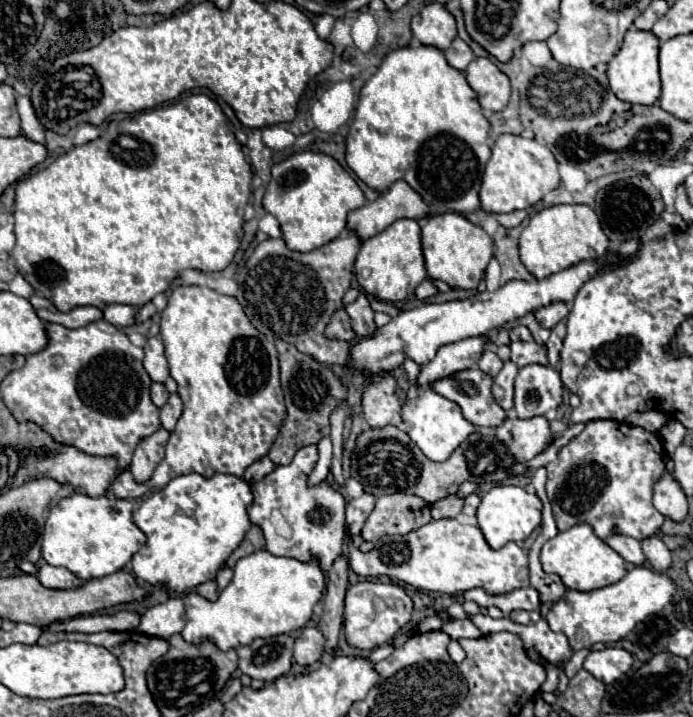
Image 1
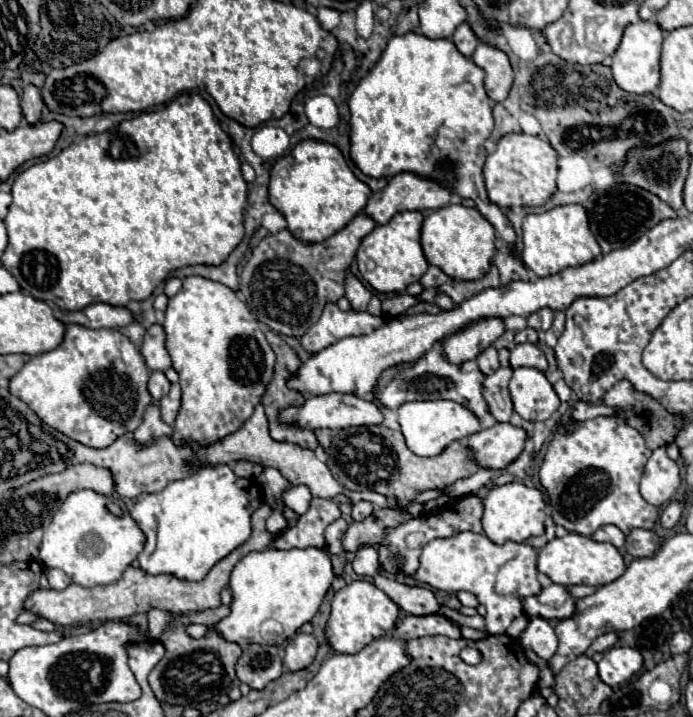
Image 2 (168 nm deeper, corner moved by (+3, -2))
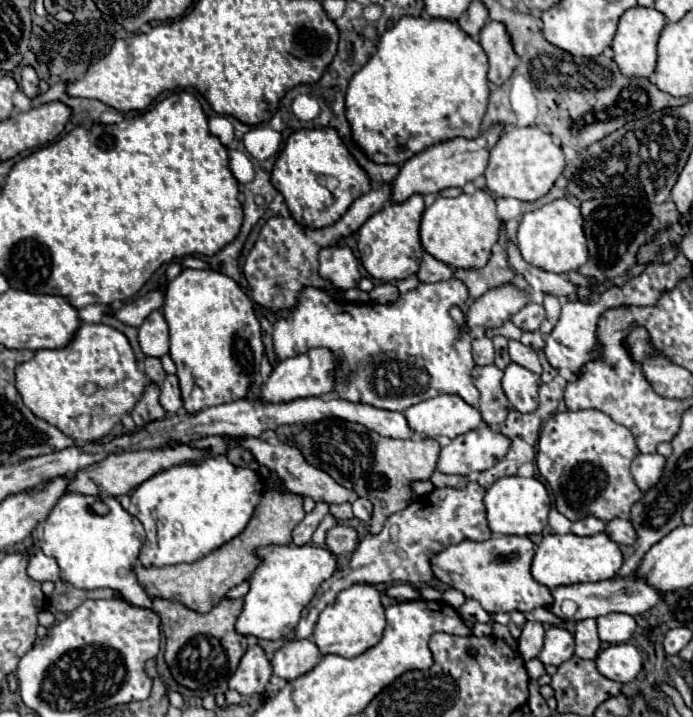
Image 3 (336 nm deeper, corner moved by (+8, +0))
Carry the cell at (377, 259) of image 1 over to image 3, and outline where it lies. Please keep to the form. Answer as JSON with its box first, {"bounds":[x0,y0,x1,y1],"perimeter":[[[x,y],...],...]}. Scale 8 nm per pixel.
{"bounds":[357,195,423,281],"perimeter":[[[413,195],[405,203],[389,203],[383,207],[379,213],[369,217],[357,237],[357,249],[359,249],[359,259],[367,273],[377,279],[377,281],[401,281],[419,271],[423,247],[419,241],[419,223],[423,215],[423,197]]]}

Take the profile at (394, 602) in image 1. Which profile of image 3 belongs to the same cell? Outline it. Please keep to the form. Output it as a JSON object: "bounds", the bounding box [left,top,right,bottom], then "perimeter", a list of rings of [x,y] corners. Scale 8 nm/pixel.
{"bounds":[313,583,385,657],"perimeter":[[[357,583],[351,585],[349,589],[343,589],[337,595],[335,603],[323,609],[313,629],[313,637],[315,637],[315,645],[325,655],[333,653],[341,657],[357,657],[369,647],[379,643],[383,627],[385,627],[385,609],[381,605],[381,593],[373,585]]]}

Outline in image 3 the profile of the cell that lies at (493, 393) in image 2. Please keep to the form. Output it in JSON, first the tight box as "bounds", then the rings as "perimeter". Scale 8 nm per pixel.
{"bounds":[473,365,511,425],"perimeter":[[[495,365],[473,369],[473,385],[481,393],[479,411],[481,411],[483,421],[489,425],[501,425],[511,409],[501,389],[501,377],[503,377],[503,371]]]}

